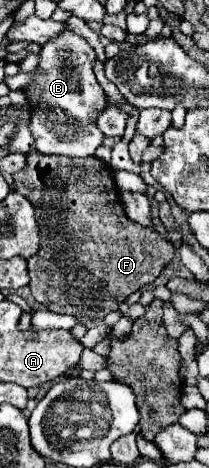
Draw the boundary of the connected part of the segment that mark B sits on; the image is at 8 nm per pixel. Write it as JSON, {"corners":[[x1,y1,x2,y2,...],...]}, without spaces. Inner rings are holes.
{"corners":[[69,28,57,38,49,40,41,48,41,60,37,70,43,74,35,84,27,86,29,98,33,98,33,118,31,132,35,136,35,146,41,154,61,154,61,156,93,156,97,146,103,142,101,130,95,126,97,114,105,108,103,88,93,74,93,48]]}

